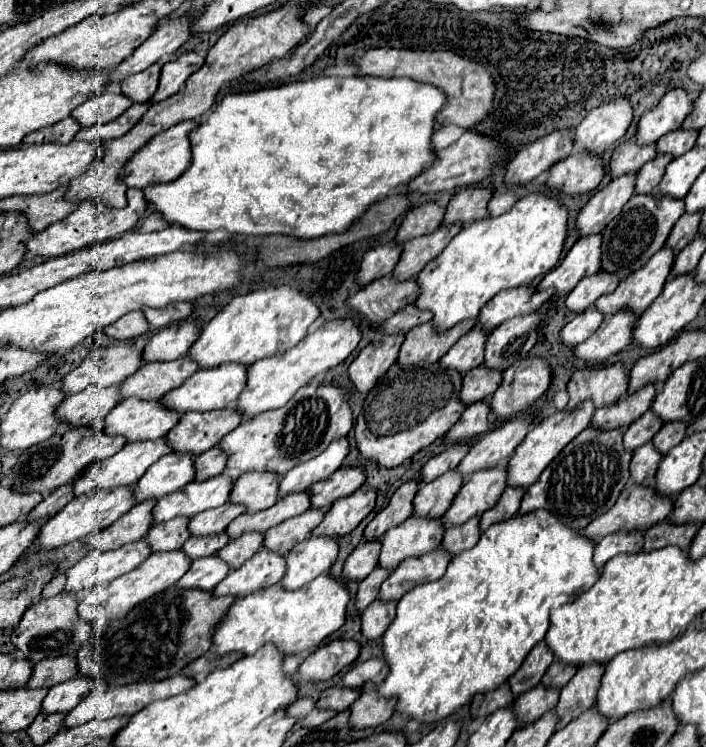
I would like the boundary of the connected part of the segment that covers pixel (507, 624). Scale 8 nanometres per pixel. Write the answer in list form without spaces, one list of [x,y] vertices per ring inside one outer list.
[[[534,510],[528,514],[516,514],[508,520],[492,524],[488,530],[482,532],[482,536],[474,548],[464,550],[456,558],[450,560],[448,570],[440,580],[416,586],[400,598],[396,618],[384,634],[384,658],[390,664],[390,674],[384,680],[384,684],[378,688],[380,696],[388,696],[388,698],[396,696],[398,698],[396,712],[408,712],[410,718],[414,718],[418,722],[436,722],[436,720],[450,716],[454,710],[458,710],[462,704],[466,704],[468,698],[472,698],[476,692],[488,692],[488,690],[494,690],[496,686],[500,686],[500,682],[506,682],[520,668],[526,654],[540,640],[544,640],[548,626],[550,626],[550,608],[554,604],[560,604],[560,602],[564,602],[564,604],[572,602],[580,592],[588,590],[600,578],[600,568],[594,564],[592,554],[594,554],[594,542],[590,538],[582,536],[578,530],[564,526],[556,516],[548,514],[548,510]]]

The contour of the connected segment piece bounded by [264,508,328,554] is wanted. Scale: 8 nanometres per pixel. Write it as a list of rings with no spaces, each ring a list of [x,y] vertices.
[[[328,508],[324,510],[306,510],[296,518],[288,518],[286,522],[264,532],[264,546],[276,550],[278,554],[288,554],[298,542],[306,540],[312,530],[324,520]]]

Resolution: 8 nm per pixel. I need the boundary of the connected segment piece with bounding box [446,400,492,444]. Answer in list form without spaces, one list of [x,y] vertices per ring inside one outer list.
[[[486,400],[470,404],[464,410],[464,414],[460,416],[460,420],[448,430],[446,440],[450,440],[454,444],[454,442],[470,440],[470,438],[476,438],[478,434],[488,432],[490,416],[492,416],[492,410],[490,410],[490,404]]]

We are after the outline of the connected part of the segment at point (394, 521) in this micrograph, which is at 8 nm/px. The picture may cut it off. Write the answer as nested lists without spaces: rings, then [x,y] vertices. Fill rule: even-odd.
[[[416,474],[412,480],[404,482],[396,492],[394,496],[390,498],[390,504],[378,512],[374,516],[374,520],[366,526],[366,532],[364,532],[364,538],[366,540],[374,540],[374,538],[380,538],[388,528],[392,526],[398,526],[402,524],[408,516],[412,516],[412,500],[416,496],[420,488],[420,474]]]

